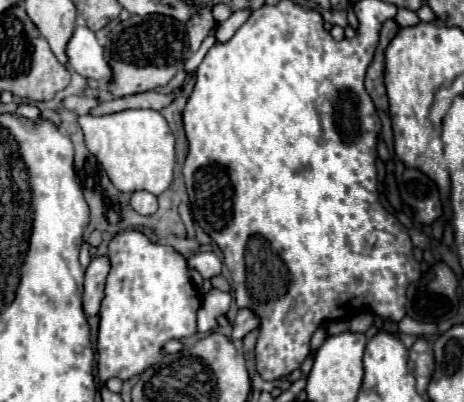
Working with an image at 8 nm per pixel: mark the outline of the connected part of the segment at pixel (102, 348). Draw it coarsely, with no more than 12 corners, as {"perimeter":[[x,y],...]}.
{"perimeter":[[127,229],[111,239],[99,385],[191,347],[201,297],[179,251]]}

